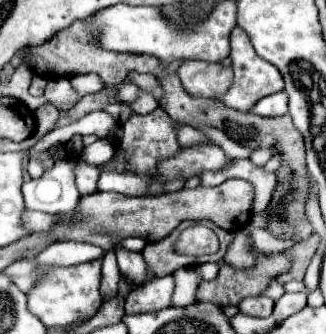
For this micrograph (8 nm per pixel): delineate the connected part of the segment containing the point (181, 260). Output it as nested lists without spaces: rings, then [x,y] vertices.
[[[204,220],[204,222],[198,222],[198,224],[204,224],[208,226],[218,236],[220,240],[220,250],[216,254],[208,254],[208,256],[186,256],[186,254],[178,254],[174,250],[174,244],[180,236],[180,233],[184,228],[190,228],[194,226],[194,221],[183,221],[172,234],[166,236],[159,242],[147,243],[144,250],[142,251],[143,258],[145,262],[148,262],[150,270],[156,274],[156,276],[166,276],[166,274],[172,274],[176,268],[180,266],[196,266],[196,264],[204,264],[204,262],[220,262],[222,256],[226,254],[226,248],[228,244],[232,242],[234,234],[222,230],[222,228]]]

